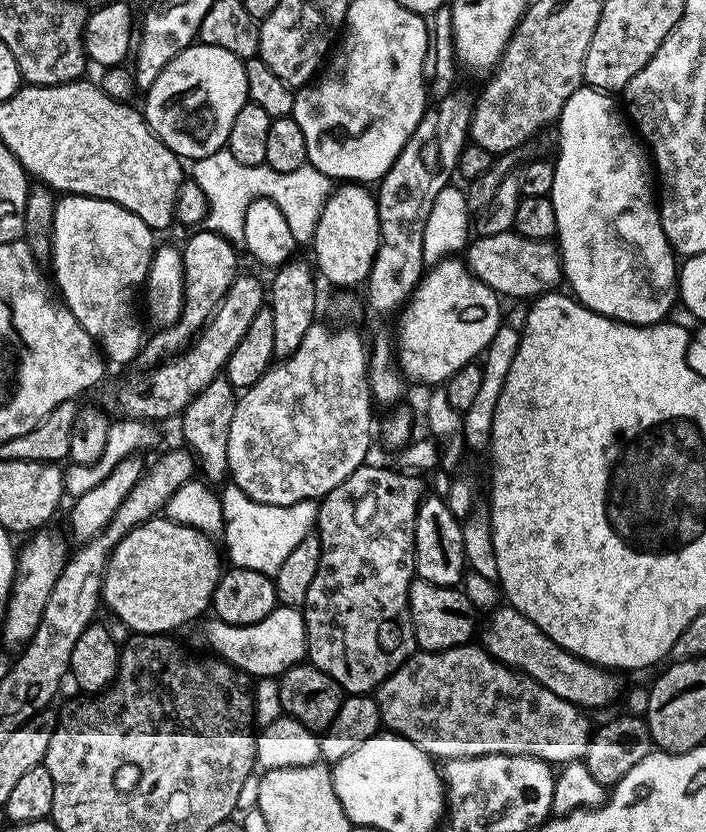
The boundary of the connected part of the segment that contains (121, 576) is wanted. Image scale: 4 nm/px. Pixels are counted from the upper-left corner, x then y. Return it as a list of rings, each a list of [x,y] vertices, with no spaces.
[[[153,518],[147,520],[145,524],[140,524],[137,528],[131,528],[120,541],[116,543],[116,549],[112,551],[112,556],[108,560],[108,565],[104,571],[104,591],[102,593],[102,604],[105,609],[113,616],[117,616],[136,634],[172,634],[175,633],[175,628],[180,628],[183,624],[188,624],[191,620],[196,620],[205,611],[209,611],[212,595],[216,589],[216,584],[220,580],[222,565],[220,565],[220,556],[222,560],[222,552],[216,549],[217,542],[211,535],[205,532],[200,532],[191,524],[179,524],[177,521],[172,521],[167,518]]]

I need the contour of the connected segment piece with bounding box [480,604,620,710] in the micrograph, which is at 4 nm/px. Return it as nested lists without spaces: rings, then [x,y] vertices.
[[[502,604],[494,608],[487,618],[488,624],[480,632],[480,635],[482,634],[480,646],[494,659],[519,672],[524,672],[558,697],[565,698],[566,701],[584,710],[600,708],[617,698],[620,686],[613,671],[600,668],[570,654],[517,608]]]

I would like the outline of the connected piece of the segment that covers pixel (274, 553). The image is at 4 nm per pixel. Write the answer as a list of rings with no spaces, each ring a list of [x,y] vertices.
[[[228,486],[222,492],[224,507],[224,532],[222,540],[228,543],[226,556],[237,568],[258,570],[262,574],[272,576],[286,562],[287,556],[302,542],[302,538],[313,535],[316,527],[317,501],[303,500],[290,506],[266,506],[262,502],[254,502],[241,489]]]

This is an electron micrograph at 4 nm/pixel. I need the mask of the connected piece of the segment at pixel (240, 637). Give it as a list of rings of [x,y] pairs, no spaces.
[[[277,606],[269,616],[262,618],[262,622],[250,626],[234,626],[215,618],[204,628],[204,636],[208,644],[213,648],[215,655],[228,664],[232,664],[240,671],[248,673],[249,677],[279,677],[287,668],[293,668],[305,659],[308,650],[308,639],[306,638],[306,626],[304,625],[304,613],[298,608],[285,608]]]

